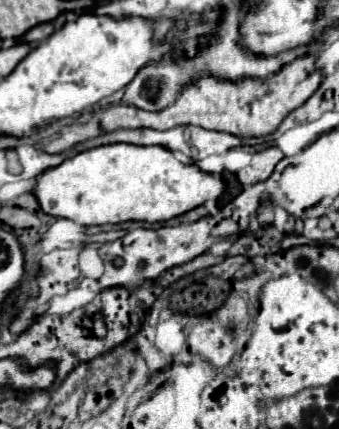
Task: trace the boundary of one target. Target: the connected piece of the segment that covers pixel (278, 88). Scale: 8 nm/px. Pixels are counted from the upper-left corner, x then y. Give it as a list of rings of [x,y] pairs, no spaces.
[[[308,55],[308,57],[296,59],[294,63],[284,65],[280,73],[276,73],[264,81],[244,79],[240,83],[228,83],[228,81],[220,81],[220,79],[202,75],[192,85],[184,87],[182,95],[166,111],[148,113],[148,111],[140,111],[136,107],[116,105],[116,107],[96,113],[84,125],[72,125],[72,127],[64,129],[62,135],[46,147],[46,151],[48,153],[62,153],[62,151],[74,147],[76,143],[98,137],[106,131],[134,129],[134,127],[150,127],[150,129],[166,131],[170,127],[178,127],[178,125],[196,125],[196,127],[210,129],[210,131],[224,131],[224,133],[230,133],[236,137],[264,137],[264,135],[274,133],[278,129],[278,125],[282,123],[282,119],[290,111],[294,111],[294,107],[300,107],[318,89],[322,75],[320,75],[320,71],[312,71],[312,69],[314,69],[314,57]]]

